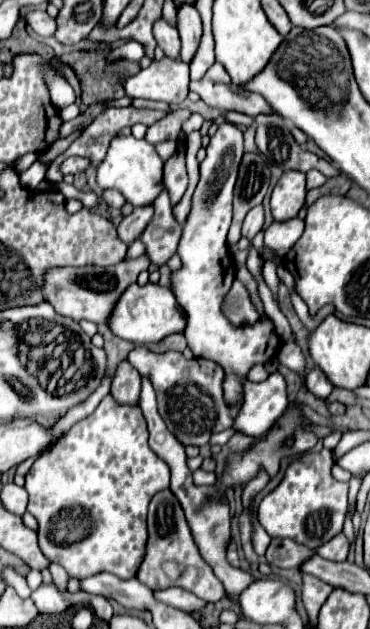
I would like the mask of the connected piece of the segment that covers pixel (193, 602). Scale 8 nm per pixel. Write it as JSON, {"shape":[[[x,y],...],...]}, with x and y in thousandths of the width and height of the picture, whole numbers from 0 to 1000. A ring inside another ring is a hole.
{"shape":[[[454,935],[454,938],[416,938],[411,941],[422,954],[443,957],[443,960],[459,960],[459,963],[476,963],[476,967],[492,967],[503,973],[541,973],[551,967],[557,957],[546,957],[535,948],[492,938],[492,935]]]}

